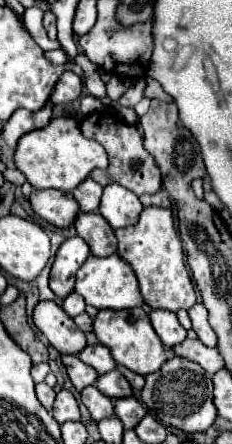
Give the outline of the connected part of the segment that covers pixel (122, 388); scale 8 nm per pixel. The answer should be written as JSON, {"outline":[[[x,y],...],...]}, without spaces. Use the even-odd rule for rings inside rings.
{"outline":[[[111,370],[111,372],[103,374],[103,376],[99,376],[97,382],[95,382],[95,386],[97,386],[103,394],[107,394],[109,398],[113,398],[113,400],[133,394],[129,382],[125,380],[125,376],[123,376],[119,370]]]}

